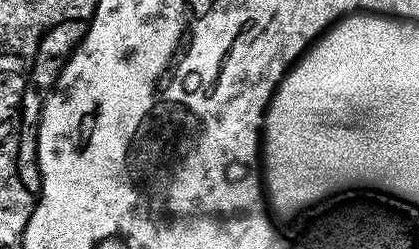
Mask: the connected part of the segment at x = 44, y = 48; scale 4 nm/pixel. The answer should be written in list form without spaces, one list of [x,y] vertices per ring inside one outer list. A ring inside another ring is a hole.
[[[84,20],[61,21],[61,25],[53,25],[39,40],[39,48],[35,54],[35,60],[29,65],[29,79],[34,85],[28,86],[26,93],[21,97],[21,124],[23,128],[17,131],[19,137],[19,152],[17,153],[17,173],[19,183],[25,185],[29,193],[38,193],[41,189],[41,173],[39,172],[39,154],[37,153],[37,141],[39,140],[39,114],[43,111],[44,92],[35,88],[35,83],[42,89],[50,89],[55,86],[57,77],[61,73],[63,63],[75,51],[75,47],[85,37],[87,23]]]

